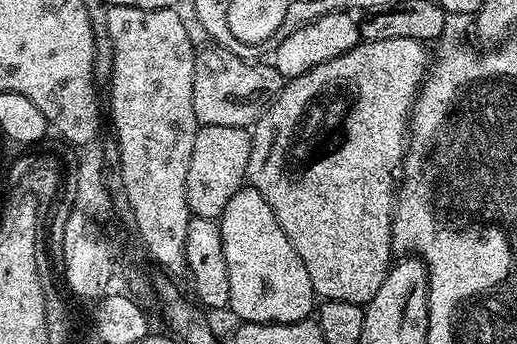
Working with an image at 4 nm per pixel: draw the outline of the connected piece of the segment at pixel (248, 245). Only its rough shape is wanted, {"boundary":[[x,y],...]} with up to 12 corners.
{"boundary":[[257,189],[219,224],[241,323],[315,309],[311,275]]}

